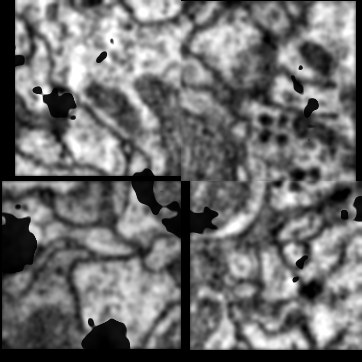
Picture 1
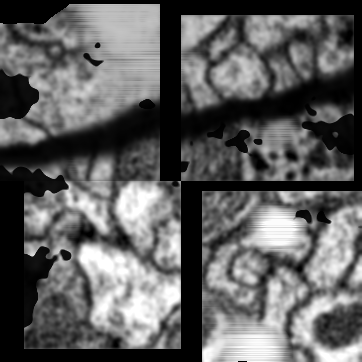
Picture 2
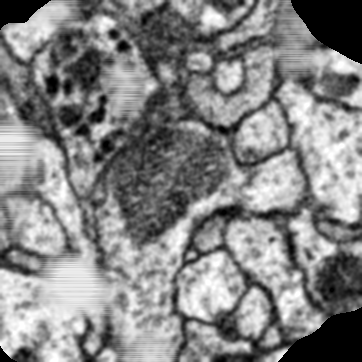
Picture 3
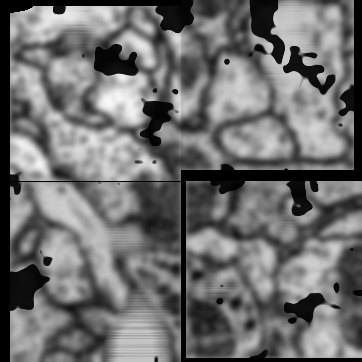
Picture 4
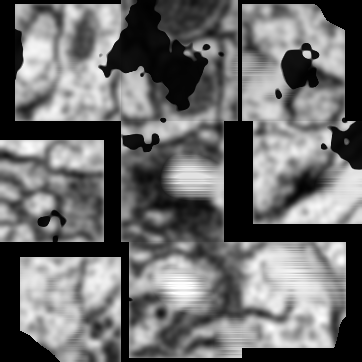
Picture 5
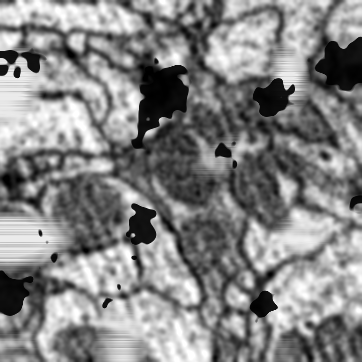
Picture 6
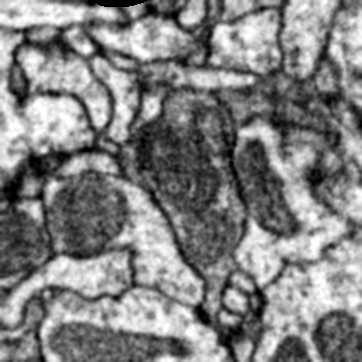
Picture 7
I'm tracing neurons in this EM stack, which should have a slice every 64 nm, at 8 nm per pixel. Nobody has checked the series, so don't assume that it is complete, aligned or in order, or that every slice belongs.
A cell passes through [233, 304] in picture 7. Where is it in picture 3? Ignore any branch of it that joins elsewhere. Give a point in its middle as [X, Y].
[229, 74]

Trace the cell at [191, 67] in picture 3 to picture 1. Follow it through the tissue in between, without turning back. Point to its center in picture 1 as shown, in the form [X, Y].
[294, 253]

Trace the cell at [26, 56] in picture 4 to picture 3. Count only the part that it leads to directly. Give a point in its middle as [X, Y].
[204, 344]

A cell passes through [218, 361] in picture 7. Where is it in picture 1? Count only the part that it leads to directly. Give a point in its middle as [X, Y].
[120, 300]

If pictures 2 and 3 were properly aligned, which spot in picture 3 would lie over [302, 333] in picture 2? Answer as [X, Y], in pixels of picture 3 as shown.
[238, 6]

